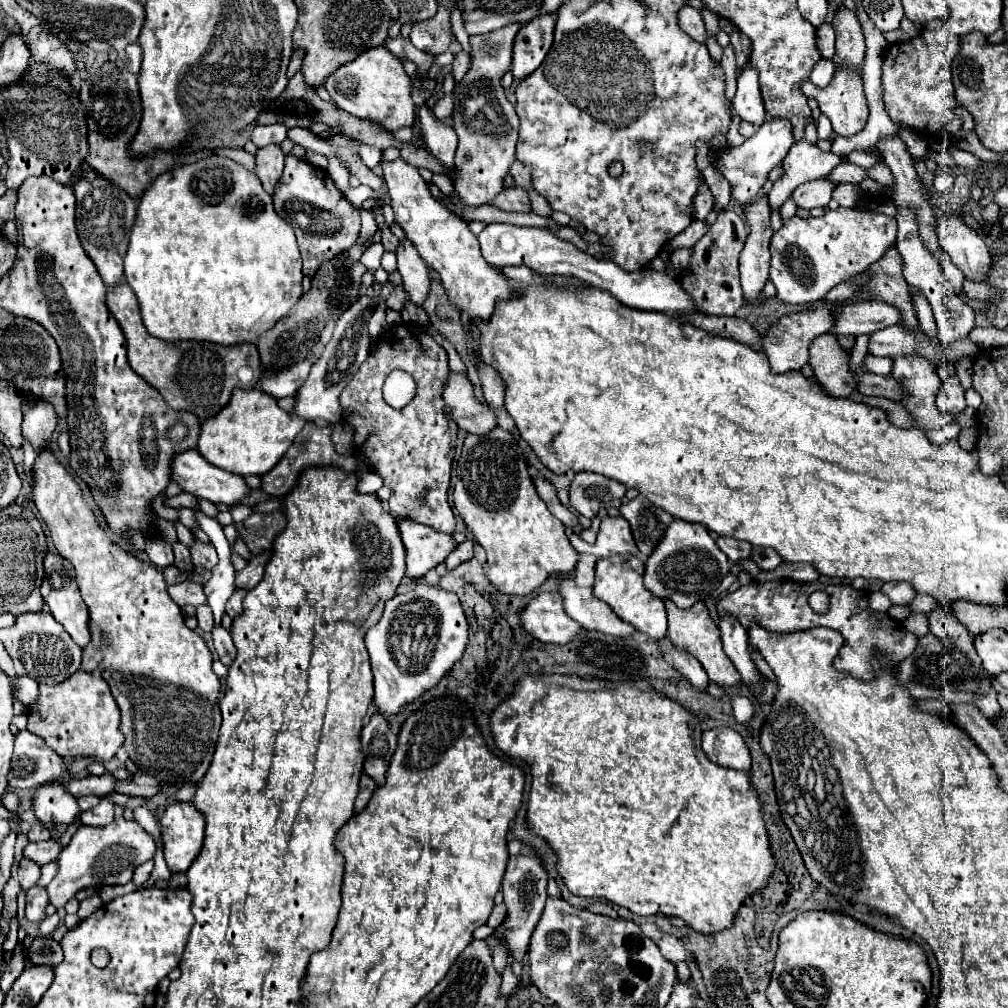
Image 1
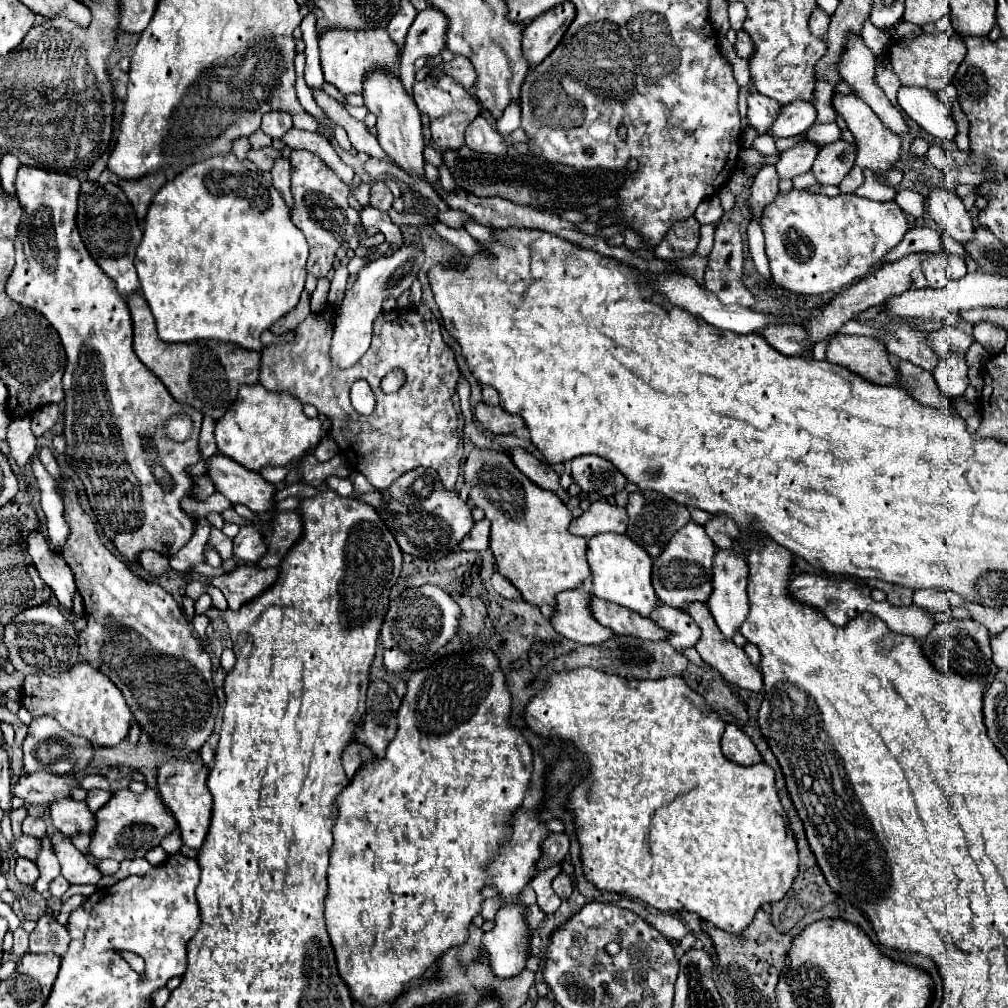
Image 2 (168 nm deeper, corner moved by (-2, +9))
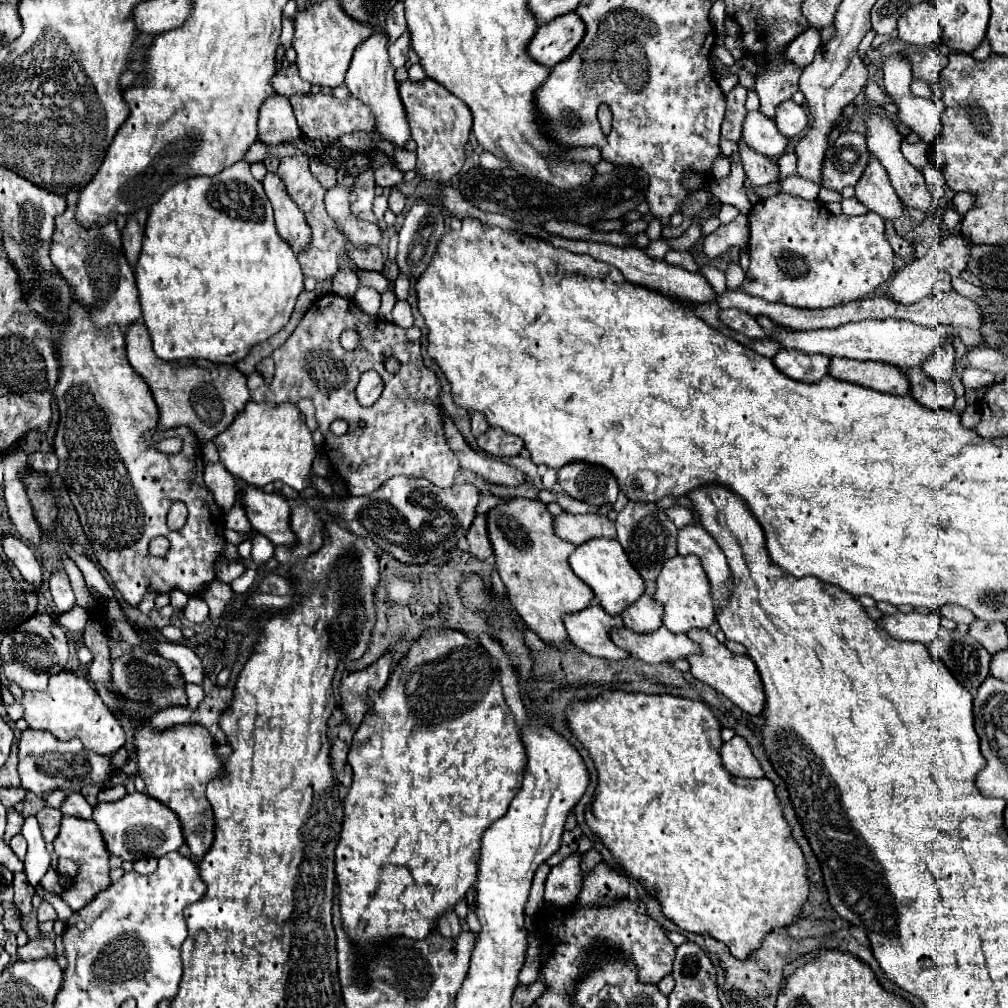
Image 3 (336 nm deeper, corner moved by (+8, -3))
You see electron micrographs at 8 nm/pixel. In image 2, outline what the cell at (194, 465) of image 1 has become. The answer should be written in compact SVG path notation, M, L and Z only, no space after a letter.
M216 454L210 460L208 474L214 480L216 490L224 494L232 504L246 504L254 514L274 510L276 488L258 472L250 472L232 458Z

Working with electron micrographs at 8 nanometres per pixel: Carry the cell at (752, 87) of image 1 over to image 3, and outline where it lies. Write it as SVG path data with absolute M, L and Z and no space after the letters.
M760 110L748 112L742 126L742 140L756 152L778 158L788 146L788 138L782 136L772 118L764 116Z

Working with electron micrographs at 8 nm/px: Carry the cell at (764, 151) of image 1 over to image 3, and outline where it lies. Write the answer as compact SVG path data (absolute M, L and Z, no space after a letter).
M786 100L776 108L776 126L778 132L786 138L794 138L808 128L808 114L794 100Z

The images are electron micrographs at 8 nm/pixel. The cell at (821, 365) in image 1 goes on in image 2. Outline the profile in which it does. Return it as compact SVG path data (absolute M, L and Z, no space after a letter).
M834 336L830 340L826 360L840 364L874 384L896 384L900 374L892 366L886 348L874 338L866 336Z

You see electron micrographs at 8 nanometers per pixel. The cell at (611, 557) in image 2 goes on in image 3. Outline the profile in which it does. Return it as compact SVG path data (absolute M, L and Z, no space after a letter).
M594 538L594 540L584 542L570 556L570 566L572 566L574 574L592 588L598 604L610 616L620 616L624 612L624 608L630 608L644 594L644 580L636 572L636 568L632 568L630 560L624 554L618 540Z

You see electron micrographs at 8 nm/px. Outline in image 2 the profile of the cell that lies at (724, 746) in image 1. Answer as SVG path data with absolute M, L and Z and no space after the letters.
M736 724L726 726L726 732L722 736L722 752L728 760L732 760L736 764L742 764L742 766L762 762L762 756L756 750L756 746L752 744L752 740Z

